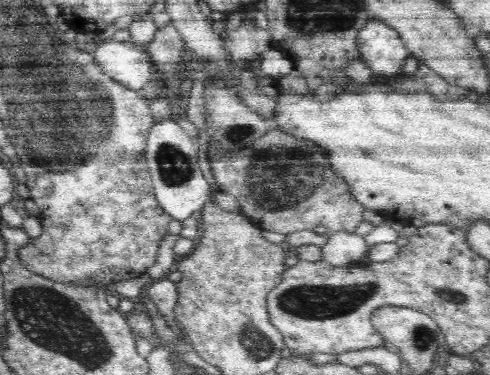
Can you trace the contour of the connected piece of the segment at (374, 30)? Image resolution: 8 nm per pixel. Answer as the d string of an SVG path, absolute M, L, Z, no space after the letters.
M373 19L359 30L358 36L360 60L373 71L374 76L383 76L386 80L403 76L401 68L409 52L399 38L399 32L391 30L381 20Z

